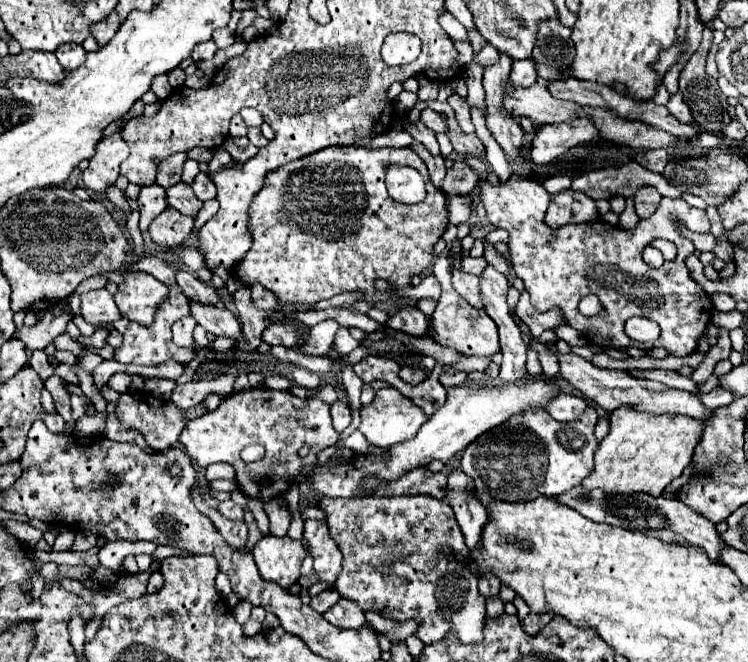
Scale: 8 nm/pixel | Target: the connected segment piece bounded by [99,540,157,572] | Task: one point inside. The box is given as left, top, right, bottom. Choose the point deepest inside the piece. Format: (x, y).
(111, 555)

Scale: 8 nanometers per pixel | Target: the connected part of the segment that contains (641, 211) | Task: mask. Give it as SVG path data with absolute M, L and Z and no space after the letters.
M651 186L639 188L639 192L635 194L637 216L639 218L649 218L659 208L659 202L661 202L661 194L655 188L651 188Z

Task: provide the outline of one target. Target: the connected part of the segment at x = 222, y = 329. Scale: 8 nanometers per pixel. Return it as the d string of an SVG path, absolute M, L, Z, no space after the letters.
M189 300L189 306L191 306L191 314L195 316L195 320L207 332L211 332L215 336L231 336L237 342L241 340L241 324L231 310L207 306L207 304L201 304L197 300Z

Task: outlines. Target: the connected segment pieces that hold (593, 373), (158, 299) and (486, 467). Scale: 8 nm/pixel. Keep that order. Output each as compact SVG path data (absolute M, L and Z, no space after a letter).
M547 342L545 346L557 356L559 376L565 382L569 382L575 390L579 390L587 400L593 400L595 404L599 404L607 412L613 412L613 410L617 410L621 406L635 406L637 410L645 410L645 412L655 412L655 414L665 414L665 412L669 412L669 414L685 414L685 416L701 418L701 420L707 420L709 414L711 414L711 410L701 404L699 396L695 396L691 392L667 388L667 386L661 386L659 382L651 382L651 380L637 380L637 378L631 378L629 374L619 372L619 370L597 368L597 366L593 366L591 362L583 360L577 354L561 354L555 348L555 342Z
M127 270L123 278L125 280L117 286L115 294L121 316L145 326L151 324L155 318L155 310L167 296L167 286L147 272Z
M587 404L583 416L573 422L557 422L545 410L527 410L527 414L511 416L501 426L495 426L493 430L481 434L475 442L471 442L461 454L461 470L469 478L473 478L475 492L481 496L489 496L503 502L527 502L535 500L537 496L555 498L557 494L563 494L565 490L581 484L583 478L591 474L593 454L599 446L599 442L595 440L597 420L599 414L591 404Z

